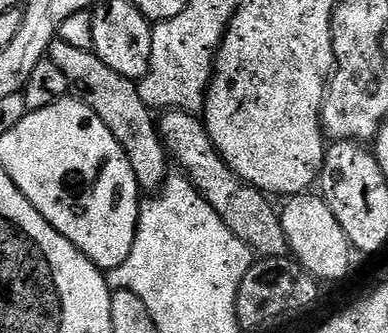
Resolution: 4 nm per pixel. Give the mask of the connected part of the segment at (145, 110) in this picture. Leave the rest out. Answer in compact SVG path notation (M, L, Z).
M62 40L51 43L49 56L53 64L57 64L61 72L65 72L71 90L77 95L79 101L84 102L93 112L97 112L105 128L113 132L117 144L121 144L133 168L133 176L137 180L140 191L158 190L169 173L169 167L167 167L169 155L163 139L159 136L156 115L151 115L154 114L152 107L147 106L145 100L141 100L138 85L132 79L113 72L113 68L109 68L109 64L101 61L91 50L73 48L73 44Z

